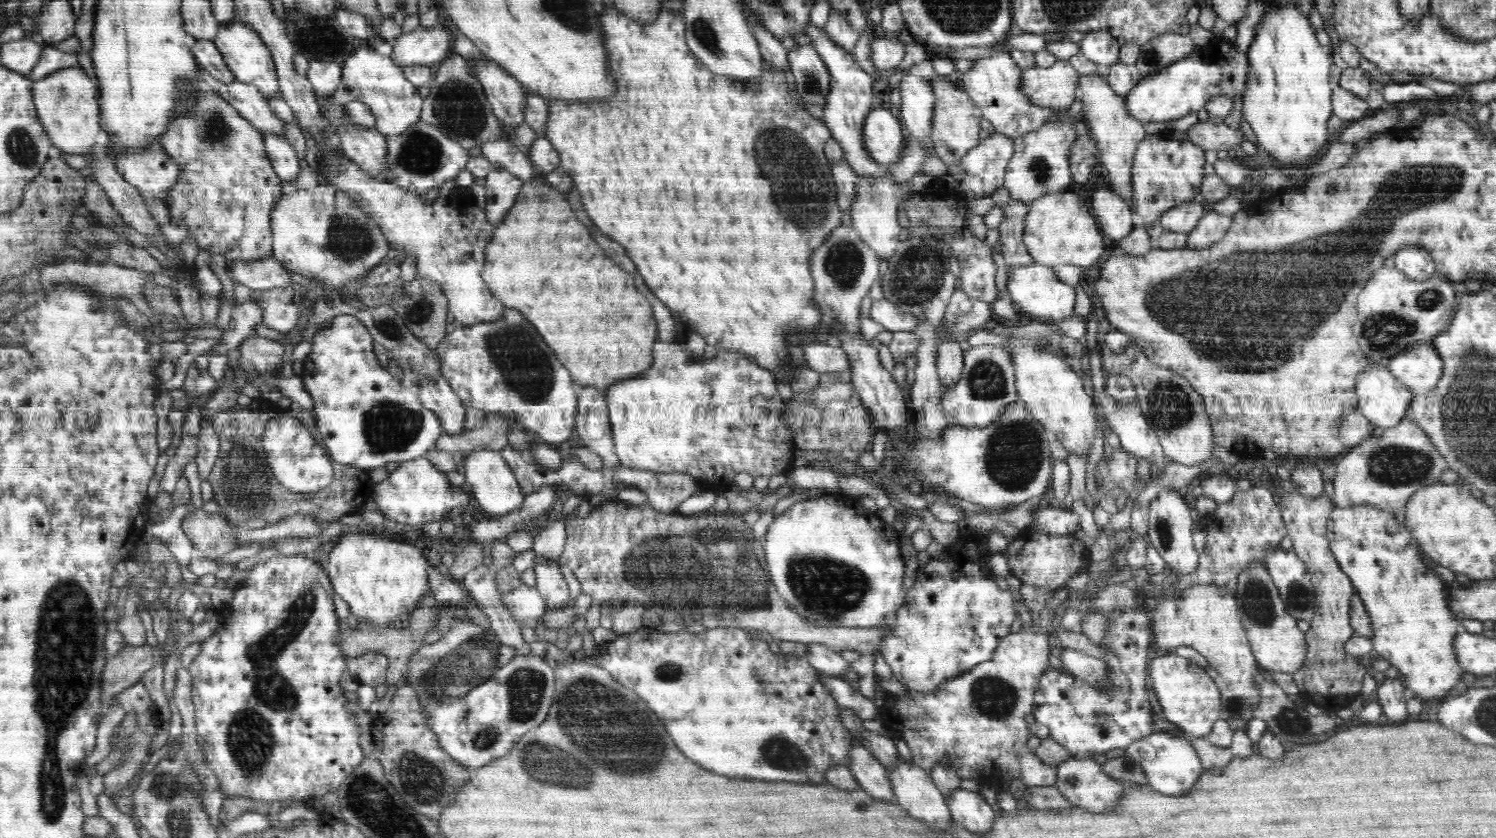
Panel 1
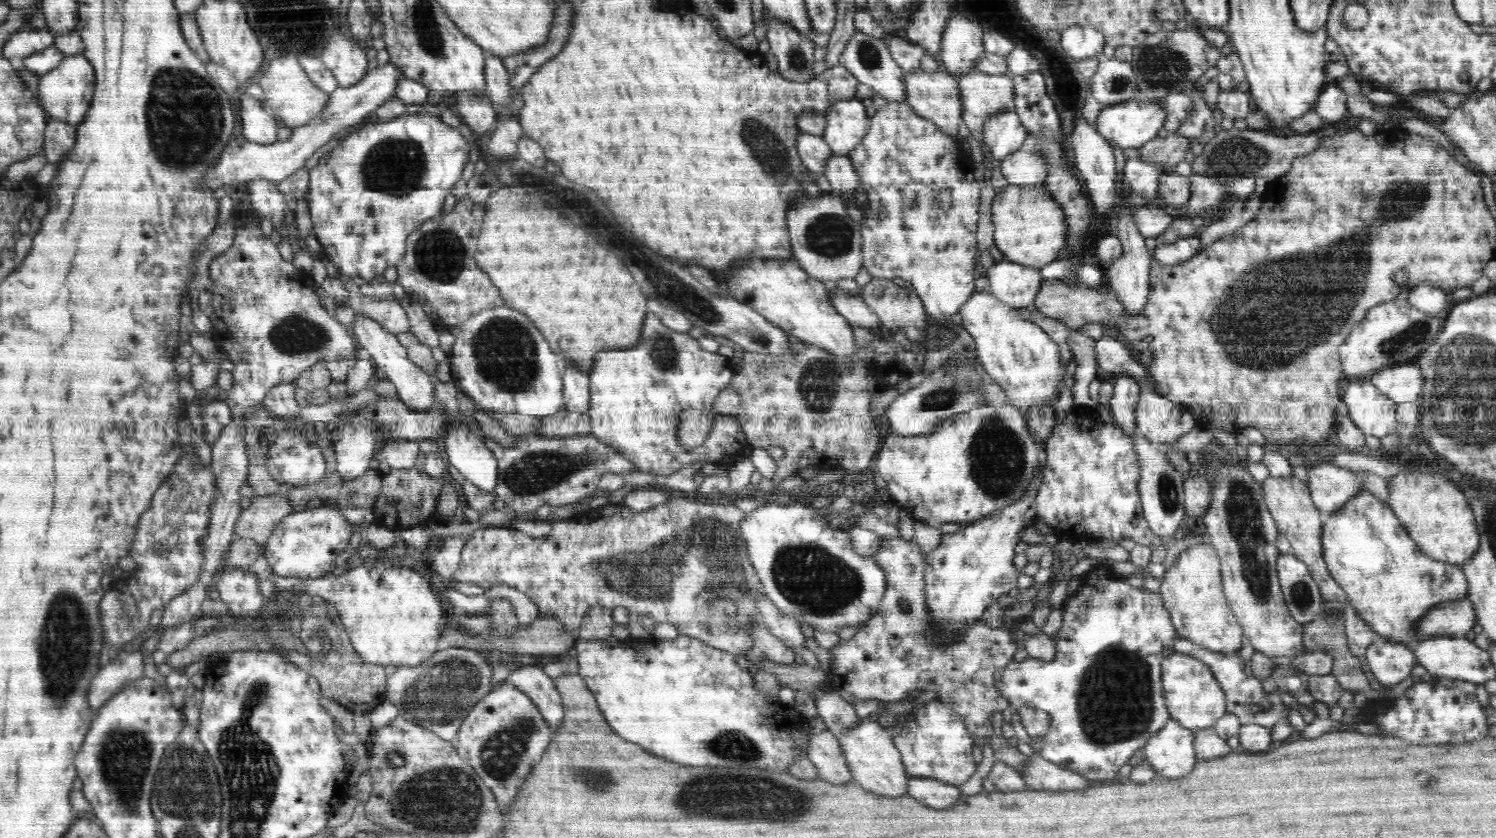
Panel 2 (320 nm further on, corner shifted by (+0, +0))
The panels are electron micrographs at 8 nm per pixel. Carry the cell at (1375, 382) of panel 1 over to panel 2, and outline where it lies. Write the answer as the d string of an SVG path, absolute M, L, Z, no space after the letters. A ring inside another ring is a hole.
M1352 380L1342 392L1350 419L1365 435L1382 438L1397 430L1397 402L1382 394L1370 380Z

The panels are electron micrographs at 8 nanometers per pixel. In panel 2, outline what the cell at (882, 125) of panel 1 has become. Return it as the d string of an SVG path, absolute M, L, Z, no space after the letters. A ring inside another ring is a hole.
M860 99L834 103L824 114L824 138L837 156L848 156L866 136L869 118Z

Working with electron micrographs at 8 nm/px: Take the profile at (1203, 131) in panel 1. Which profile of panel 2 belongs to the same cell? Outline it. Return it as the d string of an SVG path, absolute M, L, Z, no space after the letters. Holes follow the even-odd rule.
M1170 134L1166 138L1155 137L1138 148L1138 156L1142 161L1174 167L1183 162L1188 150L1198 147L1198 139Z

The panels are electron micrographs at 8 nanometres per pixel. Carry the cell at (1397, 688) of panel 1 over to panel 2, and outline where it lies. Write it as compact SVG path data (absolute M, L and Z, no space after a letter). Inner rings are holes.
M1378 638L1366 650L1366 662L1376 680L1384 686L1400 684L1417 665L1414 652L1404 644Z

